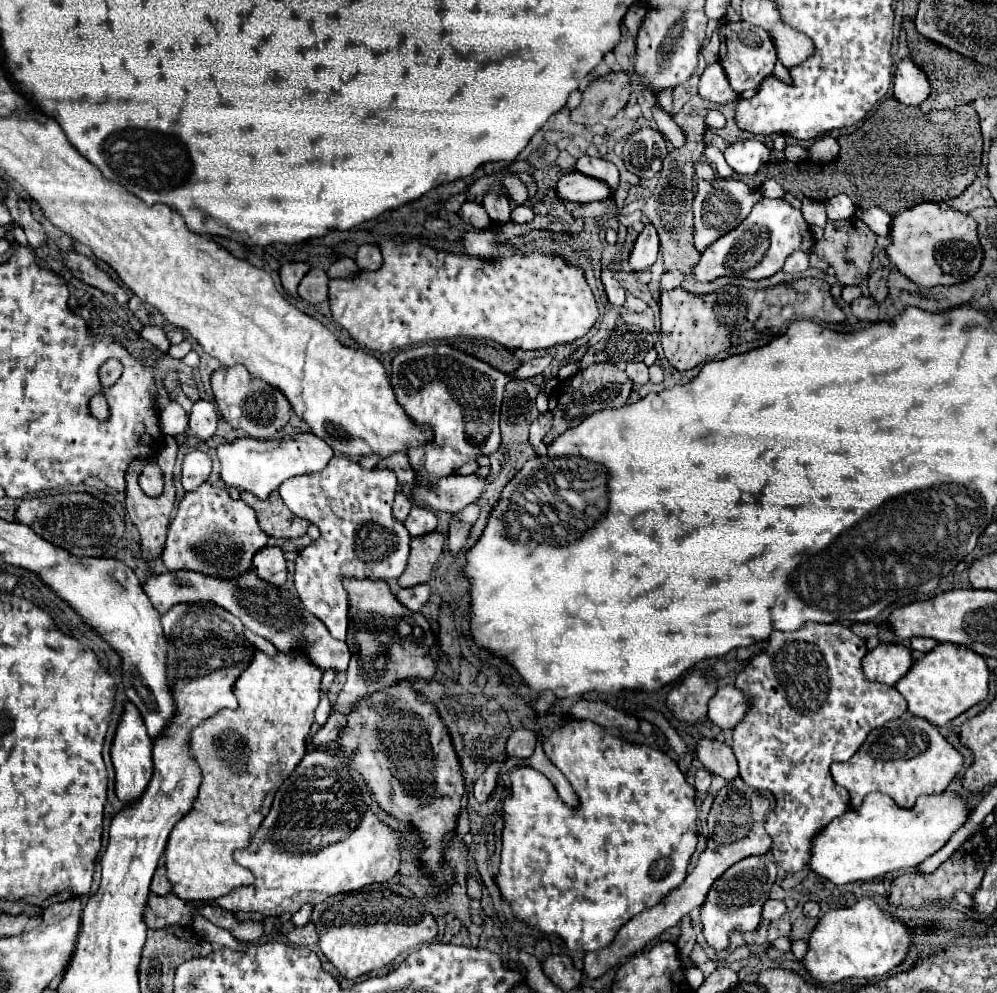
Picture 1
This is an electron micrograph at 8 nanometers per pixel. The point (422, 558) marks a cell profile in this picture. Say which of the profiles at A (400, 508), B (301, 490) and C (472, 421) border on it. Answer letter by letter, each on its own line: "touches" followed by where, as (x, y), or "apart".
A: apart
B: touches (408, 559)
C: apart

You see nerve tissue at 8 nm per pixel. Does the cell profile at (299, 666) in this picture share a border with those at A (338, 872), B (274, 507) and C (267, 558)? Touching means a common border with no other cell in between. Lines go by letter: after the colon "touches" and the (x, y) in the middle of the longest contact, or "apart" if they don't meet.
A: touches (253, 835)
B: apart
C: apart

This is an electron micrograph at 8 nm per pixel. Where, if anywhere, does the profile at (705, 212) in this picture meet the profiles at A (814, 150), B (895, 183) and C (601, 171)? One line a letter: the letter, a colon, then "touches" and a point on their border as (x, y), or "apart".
A: apart
B: touches (746, 183)
C: apart

